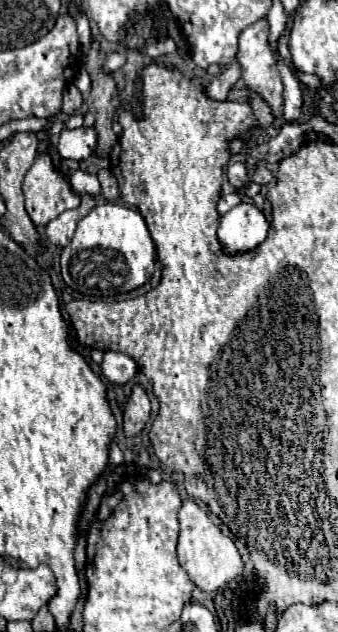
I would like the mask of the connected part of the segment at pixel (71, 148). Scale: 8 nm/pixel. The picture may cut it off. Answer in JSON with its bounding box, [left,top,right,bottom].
[57,128,97,162]

